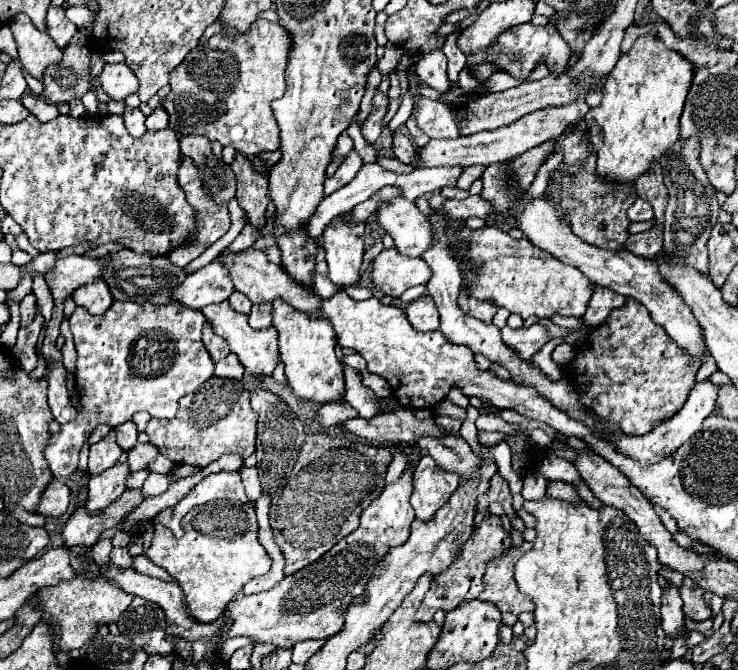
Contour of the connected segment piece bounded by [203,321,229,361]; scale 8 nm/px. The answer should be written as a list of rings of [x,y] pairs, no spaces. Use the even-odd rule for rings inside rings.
[[[205,321],[205,325],[203,325],[203,343],[205,343],[209,355],[211,355],[215,361],[219,361],[219,359],[223,359],[225,355],[229,355],[229,347],[227,347],[225,339],[219,337],[219,335],[215,335],[213,327],[211,327],[207,321]]]

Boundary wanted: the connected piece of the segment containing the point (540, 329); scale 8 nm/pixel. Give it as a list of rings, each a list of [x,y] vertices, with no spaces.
[[[533,323],[531,327],[521,327],[521,329],[511,329],[511,327],[503,327],[503,341],[507,341],[509,347],[515,347],[515,351],[519,351],[519,355],[523,355],[523,359],[531,359],[549,339],[549,331],[545,325],[541,323]]]

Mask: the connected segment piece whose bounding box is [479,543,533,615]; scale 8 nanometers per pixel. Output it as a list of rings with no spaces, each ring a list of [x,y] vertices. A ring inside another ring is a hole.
[[[523,543],[521,547],[513,547],[507,553],[495,557],[487,565],[485,589],[479,595],[481,601],[495,603],[503,613],[511,611],[511,613],[519,615],[523,611],[529,611],[529,613],[533,611],[533,601],[519,593],[519,587],[513,577],[513,569],[515,569],[515,563],[519,561],[519,555],[525,555],[531,547],[533,547],[531,543]]]

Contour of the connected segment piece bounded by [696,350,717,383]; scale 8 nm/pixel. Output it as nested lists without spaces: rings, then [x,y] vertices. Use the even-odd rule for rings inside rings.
[[[708,350],[705,351],[705,357],[705,361],[702,362],[701,367],[696,374],[696,383],[705,380],[717,370],[716,362]]]

